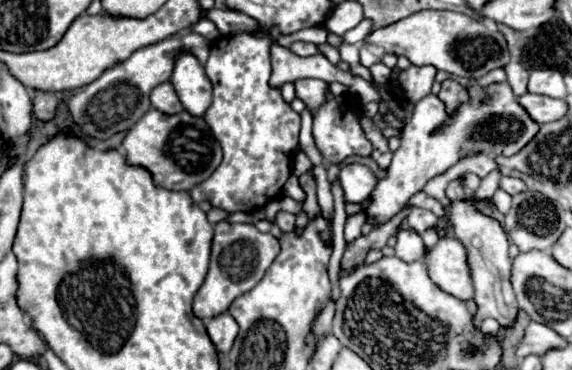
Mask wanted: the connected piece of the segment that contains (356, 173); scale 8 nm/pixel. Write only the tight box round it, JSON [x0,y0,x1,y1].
[340,163,378,203]

